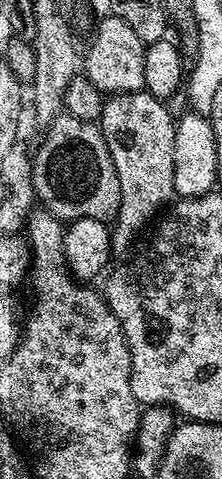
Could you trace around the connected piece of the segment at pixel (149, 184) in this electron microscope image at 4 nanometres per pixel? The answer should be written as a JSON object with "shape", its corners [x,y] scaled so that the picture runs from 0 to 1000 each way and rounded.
{"shape":[[[658,188],[523,192],[468,207],[464,236],[437,257],[491,305],[491,322],[527,355],[527,380],[545,380],[545,430],[500,486],[505,528],[563,524],[604,505],[608,491],[658,472],[662,459],[694,461],[788,409],[779,296],[797,251],[784,240],[770,244],[752,223],[739,211],[676,200]]]}

